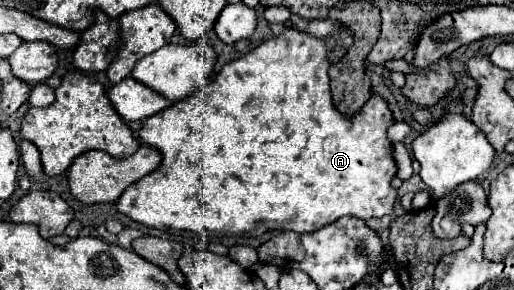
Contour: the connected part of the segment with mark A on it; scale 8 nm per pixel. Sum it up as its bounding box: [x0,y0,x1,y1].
[116,28,396,242]

